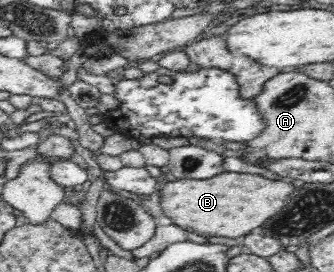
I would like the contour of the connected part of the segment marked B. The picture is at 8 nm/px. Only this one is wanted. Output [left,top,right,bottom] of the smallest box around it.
[158,171,297,239]

